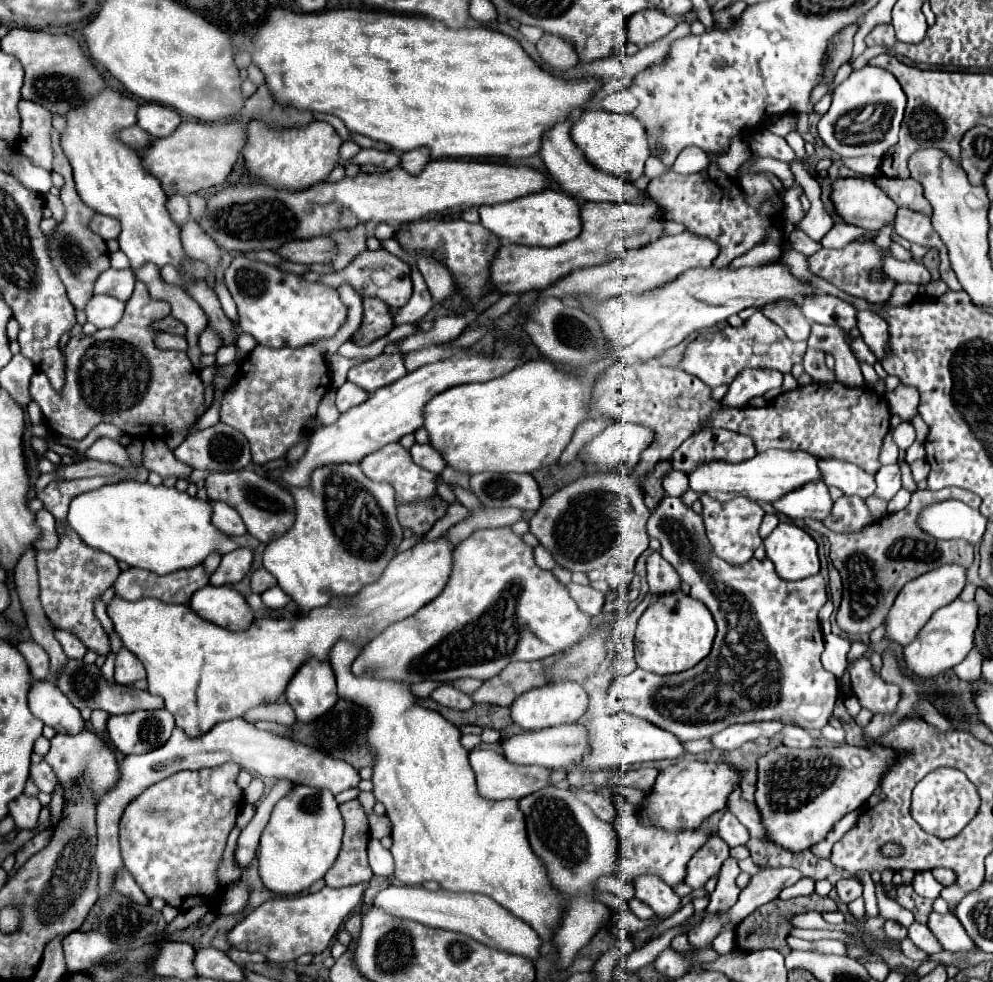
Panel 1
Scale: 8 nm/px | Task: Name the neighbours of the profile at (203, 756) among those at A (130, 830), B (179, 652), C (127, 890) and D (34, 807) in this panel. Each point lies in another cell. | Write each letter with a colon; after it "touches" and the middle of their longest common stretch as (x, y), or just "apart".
A: touches (153, 784)
B: touches (207, 731)
C: touches (116, 878)
D: apart

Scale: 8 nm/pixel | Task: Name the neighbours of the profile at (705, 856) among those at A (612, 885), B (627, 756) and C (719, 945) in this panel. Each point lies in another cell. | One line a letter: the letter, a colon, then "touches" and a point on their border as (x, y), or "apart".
A: touches (692, 856)
B: apart
C: apart

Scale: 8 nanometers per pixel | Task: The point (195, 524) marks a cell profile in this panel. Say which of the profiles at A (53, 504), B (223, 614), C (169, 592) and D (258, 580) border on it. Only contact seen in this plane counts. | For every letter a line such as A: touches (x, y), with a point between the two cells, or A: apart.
A: touches (84, 492)
B: apart
C: touches (164, 575)
D: apart

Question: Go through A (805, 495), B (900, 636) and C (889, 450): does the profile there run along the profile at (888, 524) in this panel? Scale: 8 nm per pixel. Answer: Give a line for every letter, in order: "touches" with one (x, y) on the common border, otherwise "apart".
A: touches (812, 517)
B: touches (920, 576)
C: apart

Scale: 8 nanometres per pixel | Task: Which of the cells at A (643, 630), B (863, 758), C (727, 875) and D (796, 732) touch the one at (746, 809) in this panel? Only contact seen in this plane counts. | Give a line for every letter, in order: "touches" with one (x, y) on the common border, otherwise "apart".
A: apart
B: touches (760, 819)
C: apart
D: apart

